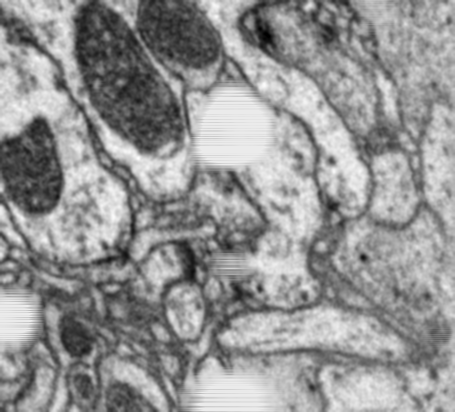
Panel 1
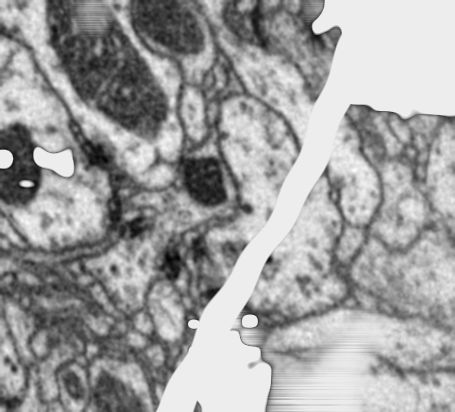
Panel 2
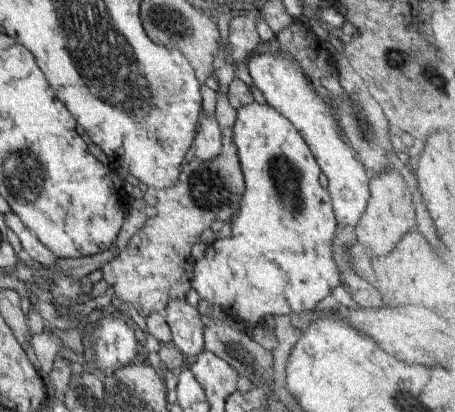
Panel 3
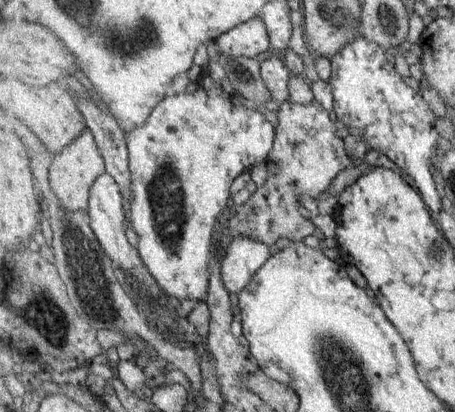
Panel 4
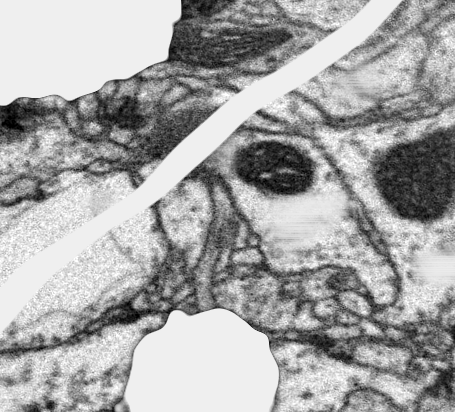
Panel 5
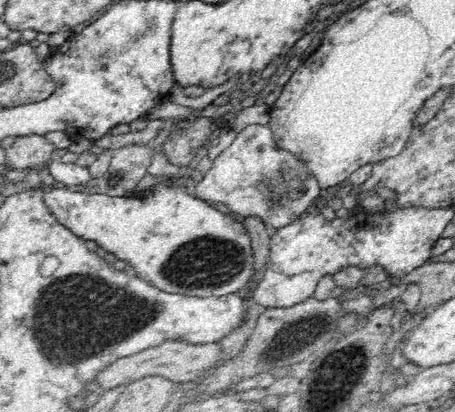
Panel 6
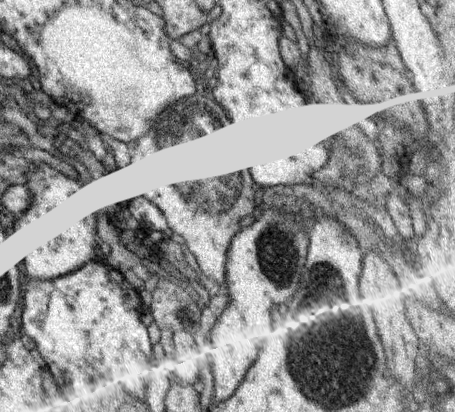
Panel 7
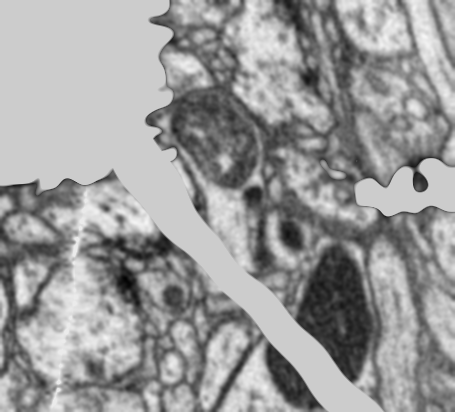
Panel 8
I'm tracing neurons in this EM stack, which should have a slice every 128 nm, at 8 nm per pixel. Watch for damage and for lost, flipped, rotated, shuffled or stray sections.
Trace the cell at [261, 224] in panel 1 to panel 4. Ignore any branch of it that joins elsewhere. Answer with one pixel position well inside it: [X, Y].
[306, 154]

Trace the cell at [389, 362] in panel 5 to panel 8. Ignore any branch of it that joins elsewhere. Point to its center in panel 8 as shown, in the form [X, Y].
[181, 403]

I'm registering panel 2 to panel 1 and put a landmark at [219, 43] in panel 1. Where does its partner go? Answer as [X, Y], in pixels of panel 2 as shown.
[212, 40]

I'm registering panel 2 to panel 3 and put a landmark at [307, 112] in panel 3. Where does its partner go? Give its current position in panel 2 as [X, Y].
[294, 106]

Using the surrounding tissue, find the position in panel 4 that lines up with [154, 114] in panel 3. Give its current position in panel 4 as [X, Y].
[293, 304]

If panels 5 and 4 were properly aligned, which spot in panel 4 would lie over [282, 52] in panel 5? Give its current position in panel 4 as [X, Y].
[70, 195]

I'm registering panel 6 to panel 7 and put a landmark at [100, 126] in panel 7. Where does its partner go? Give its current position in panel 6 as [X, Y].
[296, 84]

